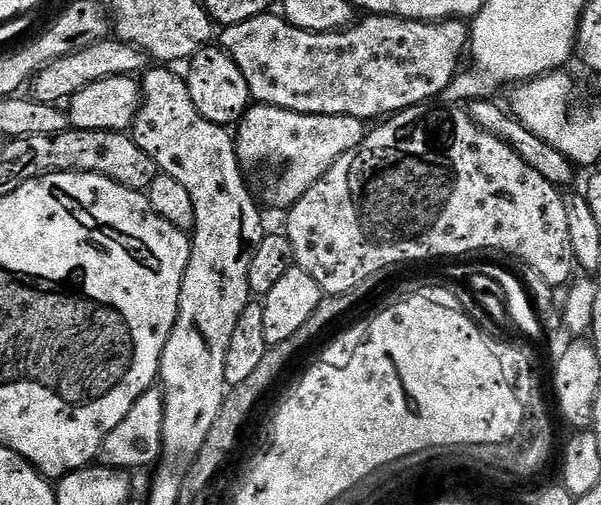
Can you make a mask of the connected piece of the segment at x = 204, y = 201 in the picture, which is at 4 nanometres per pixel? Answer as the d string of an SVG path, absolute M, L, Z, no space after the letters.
M153 66L148 69L140 77L141 85L141 108L137 112L137 117L133 119L131 135L133 141L139 146L139 150L143 150L143 154L147 154L152 158L158 166L158 169L164 175L171 178L179 178L179 182L183 182L183 186L187 186L187 191L191 194L191 202L195 202L195 226L191 233L191 247L189 249L189 261L187 262L187 270L185 277L181 283L181 293L179 294L179 310L177 311L177 321L171 330L171 334L167 338L167 342L163 346L163 354L161 355L161 370L159 373L160 383L165 383L163 387L163 395L165 397L165 417L163 418L163 460L164 463L182 464L188 466L193 463L193 459L199 454L199 450L203 446L203 442L207 442L207 434L211 430L211 426L215 422L215 418L219 418L219 410L225 401L227 385L225 383L225 375L223 374L223 362L227 360L227 345L231 342L231 333L235 330L235 322L239 322L239 314L243 314L243 306L247 306L251 299L249 283L247 282L247 270L251 270L251 258L255 254L255 250L259 246L259 242L263 242L263 238L267 235L267 228L261 221L261 212L257 209L257 204L253 201L253 196L249 193L249 188L245 185L246 173L243 171L239 158L237 157L237 146L235 136L232 131L224 124L216 124L207 118L203 118L203 114L199 114L199 110L195 106L195 102L191 102L191 90L187 83L186 77L181 76L169 66Z

